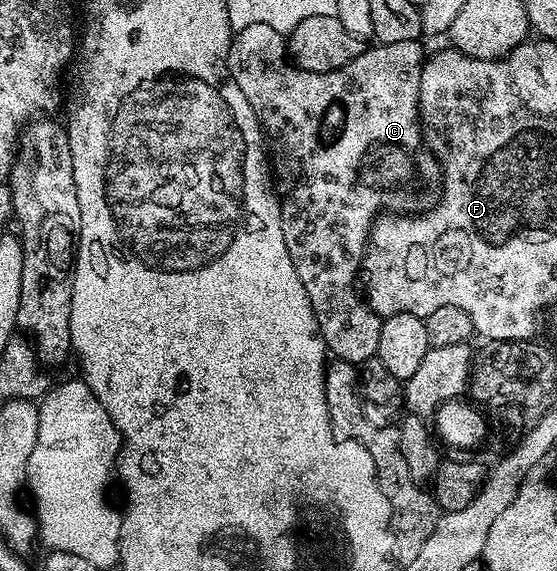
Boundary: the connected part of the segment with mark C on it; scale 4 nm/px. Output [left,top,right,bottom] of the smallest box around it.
[228,25,442,365]

